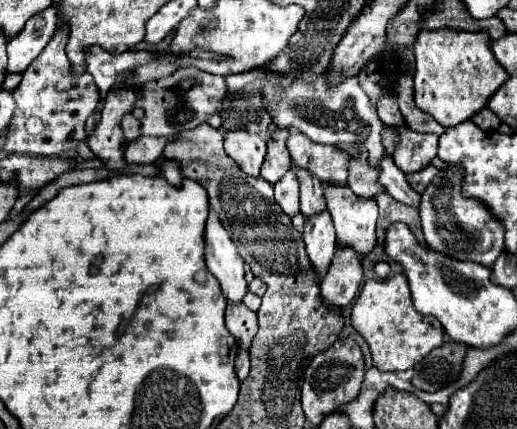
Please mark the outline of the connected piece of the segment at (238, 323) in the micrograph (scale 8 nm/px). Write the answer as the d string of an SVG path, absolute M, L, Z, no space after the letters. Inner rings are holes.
M244 304L228 306L226 308L226 326L242 348L250 348L250 342L258 330L256 314L252 310L244 308Z

